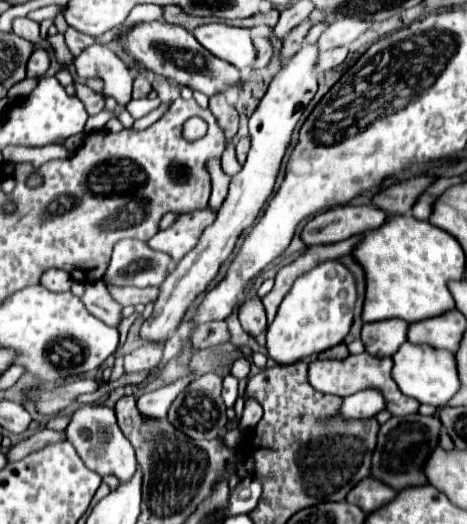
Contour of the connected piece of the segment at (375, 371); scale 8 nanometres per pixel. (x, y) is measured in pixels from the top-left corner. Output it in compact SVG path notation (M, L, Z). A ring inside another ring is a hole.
M362 352L358 356L348 356L346 360L314 360L310 362L308 378L316 390L320 390L322 394L334 394L334 396L350 396L364 388L380 388L386 398L386 408L394 416L406 416L406 414L418 412L418 400L404 396L398 390L396 382L390 376L390 370L392 370L392 358L378 358L368 352Z

